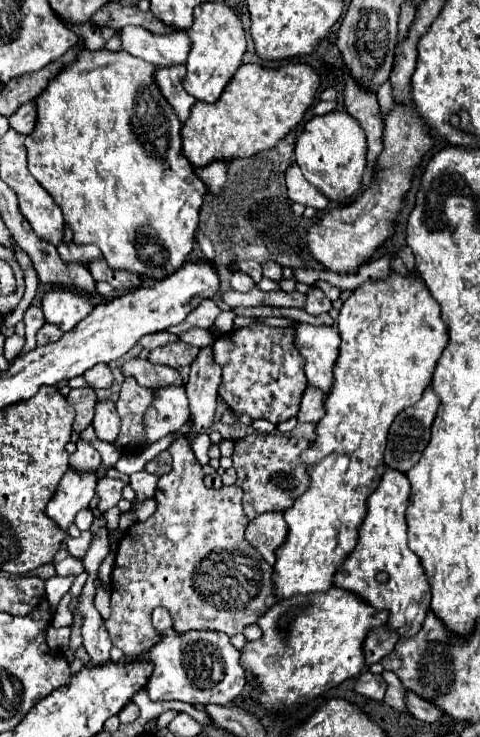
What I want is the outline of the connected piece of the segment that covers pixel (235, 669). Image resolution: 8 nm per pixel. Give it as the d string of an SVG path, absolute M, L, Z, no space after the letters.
M157 607L153 611L153 627L161 633L161 641L137 657L137 661L151 661L155 669L151 681L147 681L147 693L151 701L177 699L191 705L233 705L233 701L243 691L247 679L241 665L241 651L231 645L231 637L213 631L175 633L171 615L163 607Z

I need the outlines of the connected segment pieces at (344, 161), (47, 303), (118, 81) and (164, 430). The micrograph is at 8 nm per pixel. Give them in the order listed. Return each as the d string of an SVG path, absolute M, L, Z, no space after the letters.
M333 111L307 121L305 131L295 143L295 161L301 167L305 179L319 189L327 199L343 203L361 189L365 171L365 133L359 123L345 111Z
M57 289L43 295L41 307L45 321L59 325L59 329L67 333L91 313L93 301L71 289Z
M83 49L75 61L75 65L67 65L49 85L47 89L37 97L37 125L35 131L25 139L25 147L27 147L27 161L29 161L29 171L31 175L41 183L41 187L53 197L53 201L61 207L65 223L71 227L73 231L73 241L77 245L87 245L93 243L101 249L107 265L115 271L129 271L135 275L143 275L147 279L159 281L169 277L171 273L175 273L185 259L189 257L191 249L193 249L193 241L195 241L195 231L199 227L199 211L203 205L203 197L207 193L205 183L195 175L193 165L185 159L183 151L181 151L181 123L177 119L177 115L173 113L171 105L165 101L165 97L161 95L161 91L155 85L153 79L153 65L137 59L133 55L129 55L127 51L89 51Z
M181 387L159 389L153 405L147 411L147 439L155 443L171 431L179 431L187 423L187 397Z

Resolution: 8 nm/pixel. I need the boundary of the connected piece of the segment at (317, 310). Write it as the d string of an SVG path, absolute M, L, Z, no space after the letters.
M309 291L307 293L307 303L305 303L305 311L311 315L321 315L321 313L329 313L332 308L332 301L329 301L323 291Z

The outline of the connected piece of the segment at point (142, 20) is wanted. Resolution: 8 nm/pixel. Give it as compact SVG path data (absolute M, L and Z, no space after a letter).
M107 3L105 9L97 11L91 21L99 23L99 25L107 23L113 29L119 29L119 27L125 27L125 25L137 25L137 27L145 27L147 31L161 33L161 35L177 31L177 29L167 29L167 25L157 21L157 17L151 11L143 13L137 7L123 7L123 5L119 7L117 3Z

